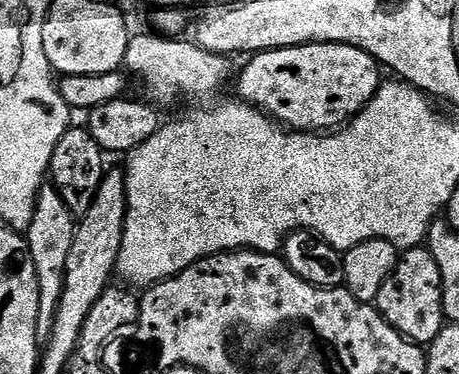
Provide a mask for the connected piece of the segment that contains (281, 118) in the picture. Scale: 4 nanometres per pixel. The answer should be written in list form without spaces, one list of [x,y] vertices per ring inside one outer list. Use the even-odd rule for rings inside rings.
[[[306,43],[300,47],[279,47],[275,51],[260,51],[252,54],[251,59],[243,67],[243,72],[239,75],[239,91],[238,98],[244,103],[250,103],[270,115],[276,123],[283,124],[284,127],[292,131],[309,131],[312,133],[331,133],[336,129],[348,124],[356,115],[360,115],[365,109],[365,105],[369,105],[369,101],[377,94],[381,86],[381,78],[379,79],[379,71],[381,65],[369,53],[365,53],[361,49],[357,49],[353,45],[345,45],[344,43]]]

